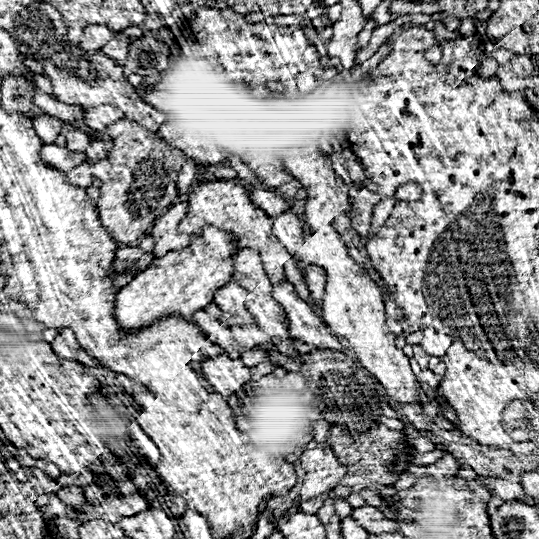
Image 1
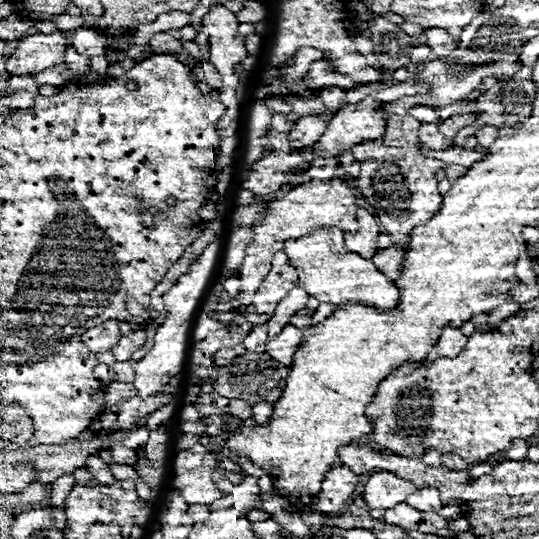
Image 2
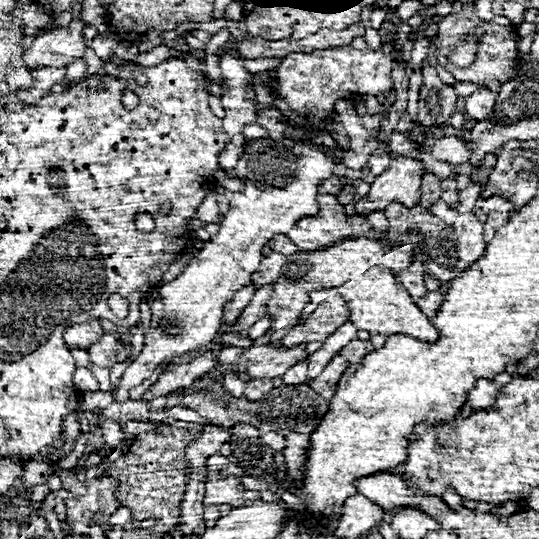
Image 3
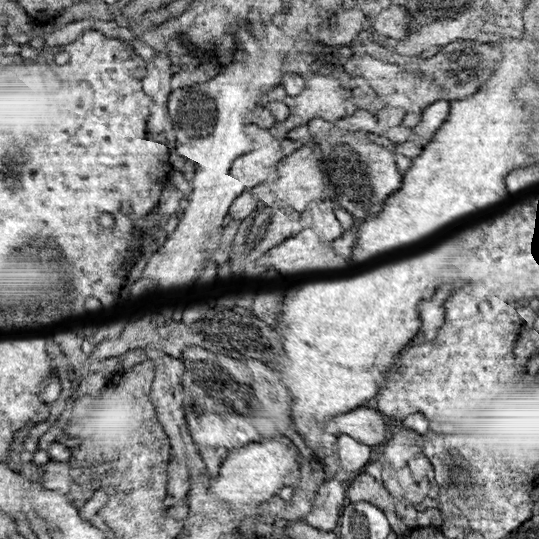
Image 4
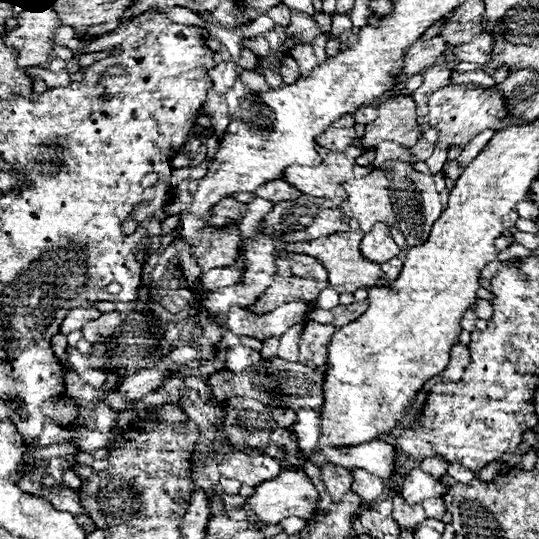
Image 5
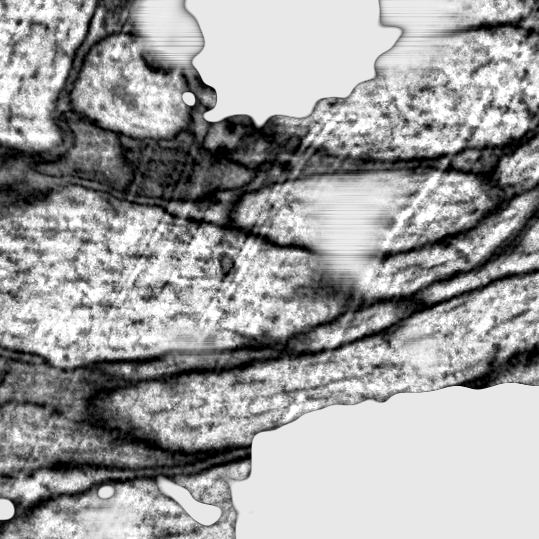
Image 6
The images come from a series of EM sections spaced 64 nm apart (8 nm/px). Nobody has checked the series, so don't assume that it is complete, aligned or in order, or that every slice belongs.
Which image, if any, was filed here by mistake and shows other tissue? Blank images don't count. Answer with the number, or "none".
6

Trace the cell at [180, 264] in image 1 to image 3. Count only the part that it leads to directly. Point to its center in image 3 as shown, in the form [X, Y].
[380, 307]

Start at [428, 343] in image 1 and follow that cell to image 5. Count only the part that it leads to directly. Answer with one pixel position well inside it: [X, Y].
[77, 317]

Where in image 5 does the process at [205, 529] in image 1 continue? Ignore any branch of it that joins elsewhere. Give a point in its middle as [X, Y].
[370, 488]

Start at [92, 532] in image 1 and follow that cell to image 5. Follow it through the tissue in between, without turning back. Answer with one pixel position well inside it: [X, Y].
[435, 508]

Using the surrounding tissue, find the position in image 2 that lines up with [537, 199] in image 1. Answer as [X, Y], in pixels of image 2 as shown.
[8, 193]

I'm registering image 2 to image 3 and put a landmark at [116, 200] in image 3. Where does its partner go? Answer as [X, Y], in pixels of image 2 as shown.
[118, 197]

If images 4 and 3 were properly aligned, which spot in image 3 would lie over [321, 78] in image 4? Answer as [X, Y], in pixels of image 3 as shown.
[408, 160]

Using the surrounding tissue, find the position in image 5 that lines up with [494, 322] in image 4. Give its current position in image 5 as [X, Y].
[517, 363]

